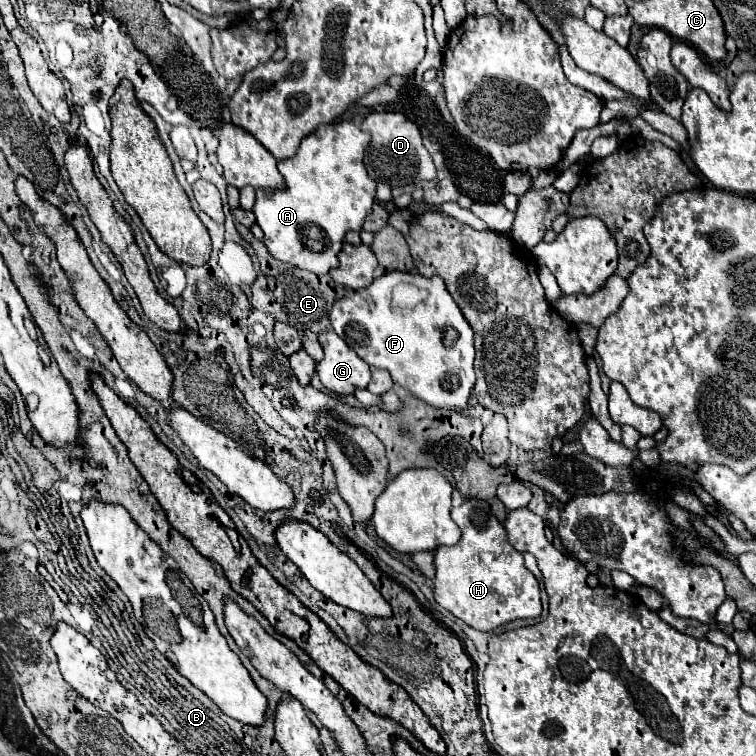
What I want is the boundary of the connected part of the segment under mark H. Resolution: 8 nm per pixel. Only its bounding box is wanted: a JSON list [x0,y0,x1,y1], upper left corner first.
[433,500,541,630]

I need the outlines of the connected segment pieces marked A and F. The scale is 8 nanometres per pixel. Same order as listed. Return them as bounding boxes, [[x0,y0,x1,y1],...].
[[253,120,377,274],[329,270,475,410]]

